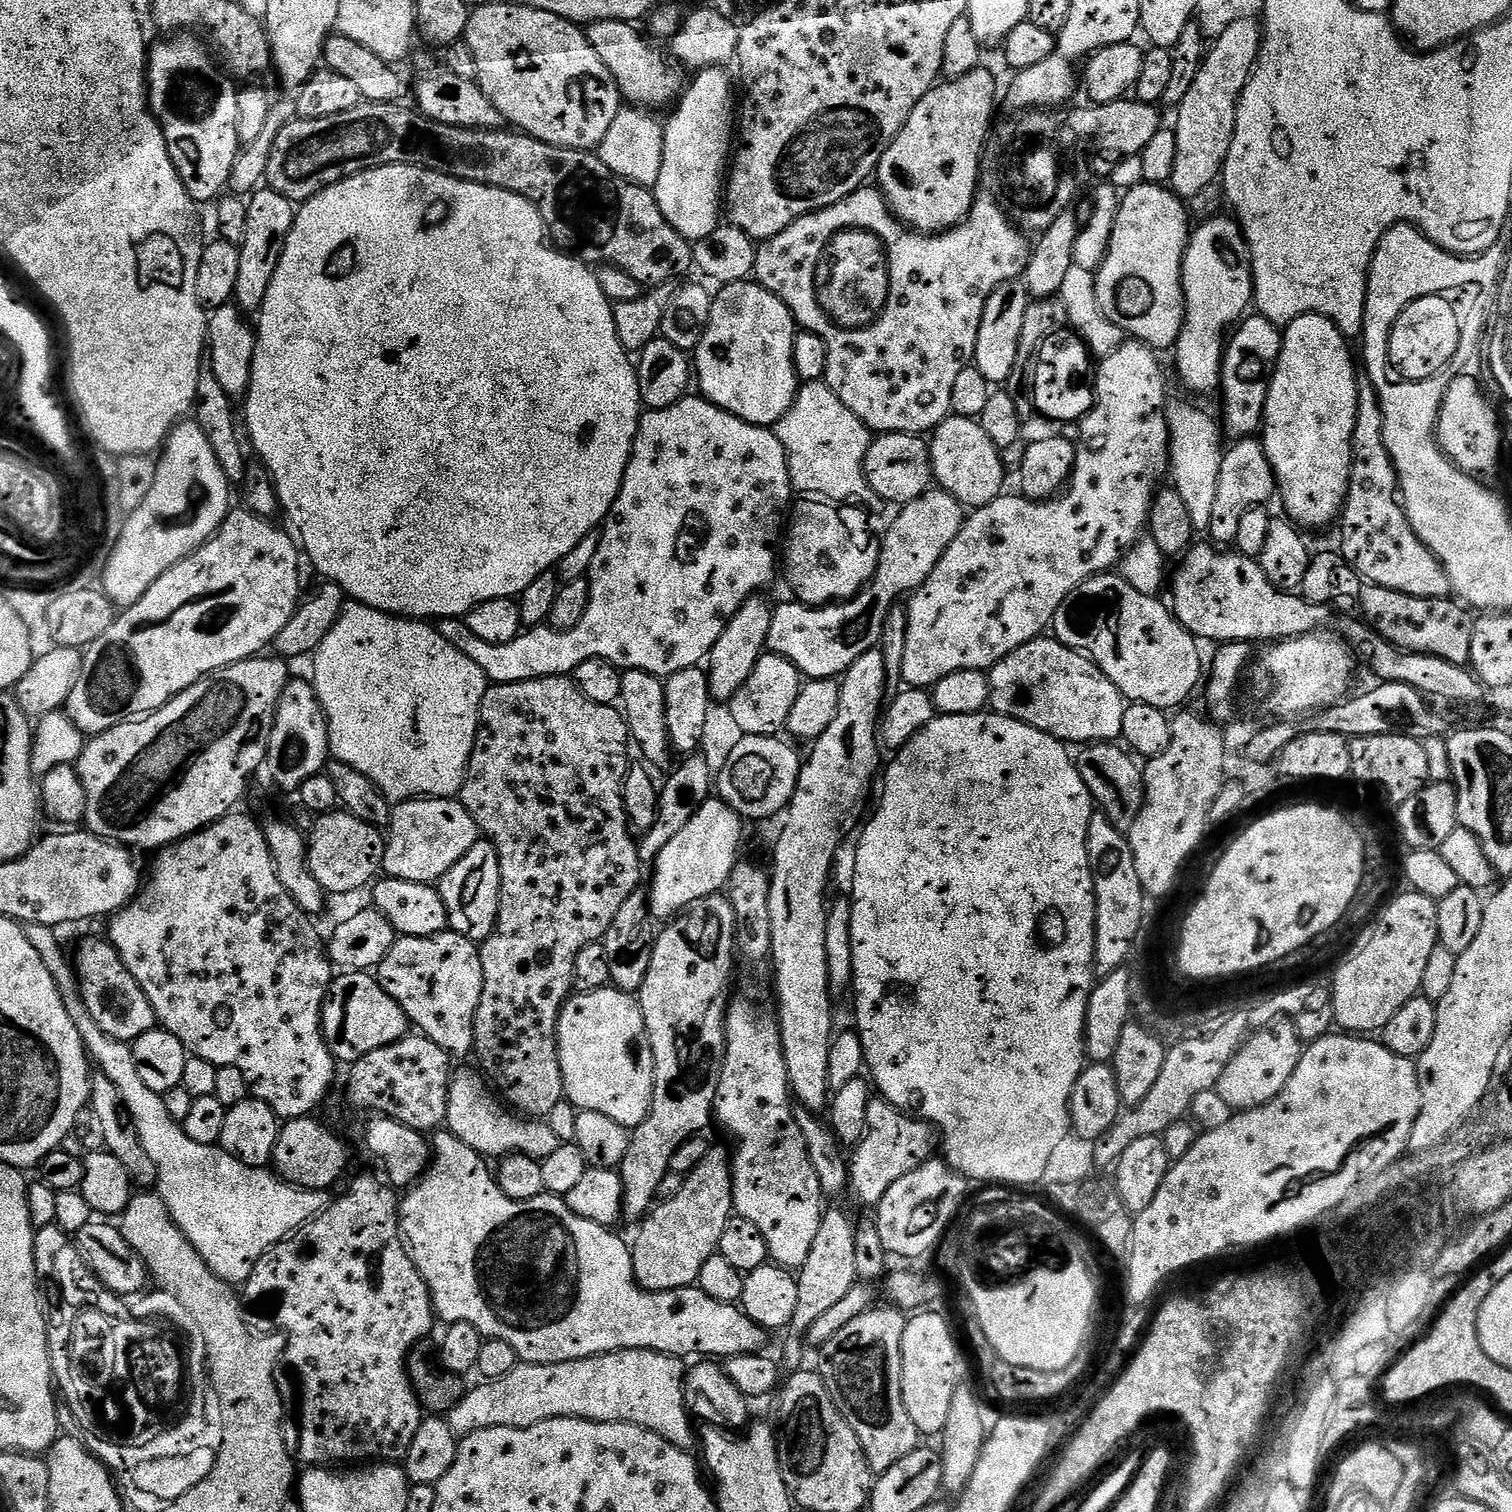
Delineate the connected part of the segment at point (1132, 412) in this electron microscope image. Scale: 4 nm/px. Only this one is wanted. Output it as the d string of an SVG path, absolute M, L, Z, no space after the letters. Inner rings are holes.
M1125 342L1118 350L1114 350L1099 361L1094 372L1095 404L1088 415L1079 421L1080 440L1078 439L1076 449L1076 461L1072 467L1072 475L1069 476L1063 491L1047 500L1029 500L1023 494L1015 494L1016 496L1001 494L989 504L983 504L975 509L965 519L961 532L942 554L941 560L934 566L933 572L929 574L924 584L911 593L908 601L912 601L906 604L908 629L906 630L906 658L902 658L902 674L907 687L928 690L938 682L942 682L942 678L955 672L991 670L995 664L1010 655L1018 646L1026 646L1026 642L1043 637L1049 631L1054 614L1058 606L1062 606L1064 599L1084 580L1115 569L1121 557L1145 535L1152 501L1156 499L1158 485L1161 483L1159 480L1169 475L1169 431L1164 411L1166 397L1170 391L1164 385L1164 372L1160 369L1160 360L1156 356L1159 355L1146 344Z

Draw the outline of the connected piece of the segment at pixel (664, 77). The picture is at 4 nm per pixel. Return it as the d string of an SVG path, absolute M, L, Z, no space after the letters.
M594 20L587 25L586 35L590 46L598 50L598 58L606 62L606 70L610 70L610 74L616 79L621 97L629 105L639 106L644 110L657 110L663 104L671 105L681 95L681 69L669 59L666 52L664 57L662 49L647 44L636 27L635 23L627 20Z

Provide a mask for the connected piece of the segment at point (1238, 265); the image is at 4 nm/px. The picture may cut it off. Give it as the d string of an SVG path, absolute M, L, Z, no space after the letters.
M1224 215L1210 216L1203 222L1197 223L1200 225L1197 228L1195 225L1194 231L1189 235L1188 249L1184 252L1184 328L1180 331L1180 336L1174 345L1174 353L1176 352L1176 368L1180 371L1180 380L1192 392L1212 392L1215 388L1217 391L1221 387L1226 337L1230 330L1235 329L1240 321L1245 319L1246 313L1249 311L1247 308L1250 308L1254 300L1252 294L1252 256L1248 252L1248 243L1244 240L1244 232L1240 229L1239 223L1231 215L1228 215L1229 217Z

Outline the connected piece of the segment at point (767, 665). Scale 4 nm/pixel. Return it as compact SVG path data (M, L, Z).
M773 654L761 656L748 681L730 702L739 729L745 736L776 736L783 733L790 718L790 709L798 699L801 687L801 672L786 657Z

